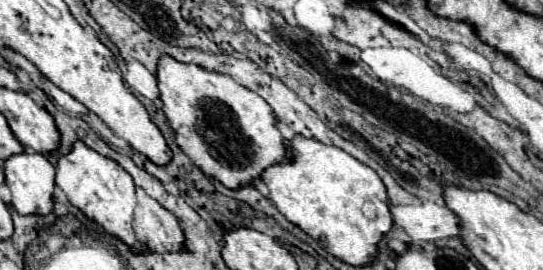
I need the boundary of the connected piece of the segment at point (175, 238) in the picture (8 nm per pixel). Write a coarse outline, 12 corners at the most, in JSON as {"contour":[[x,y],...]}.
{"contour":[[137,188],[133,230],[149,250],[183,246],[179,220]]}

